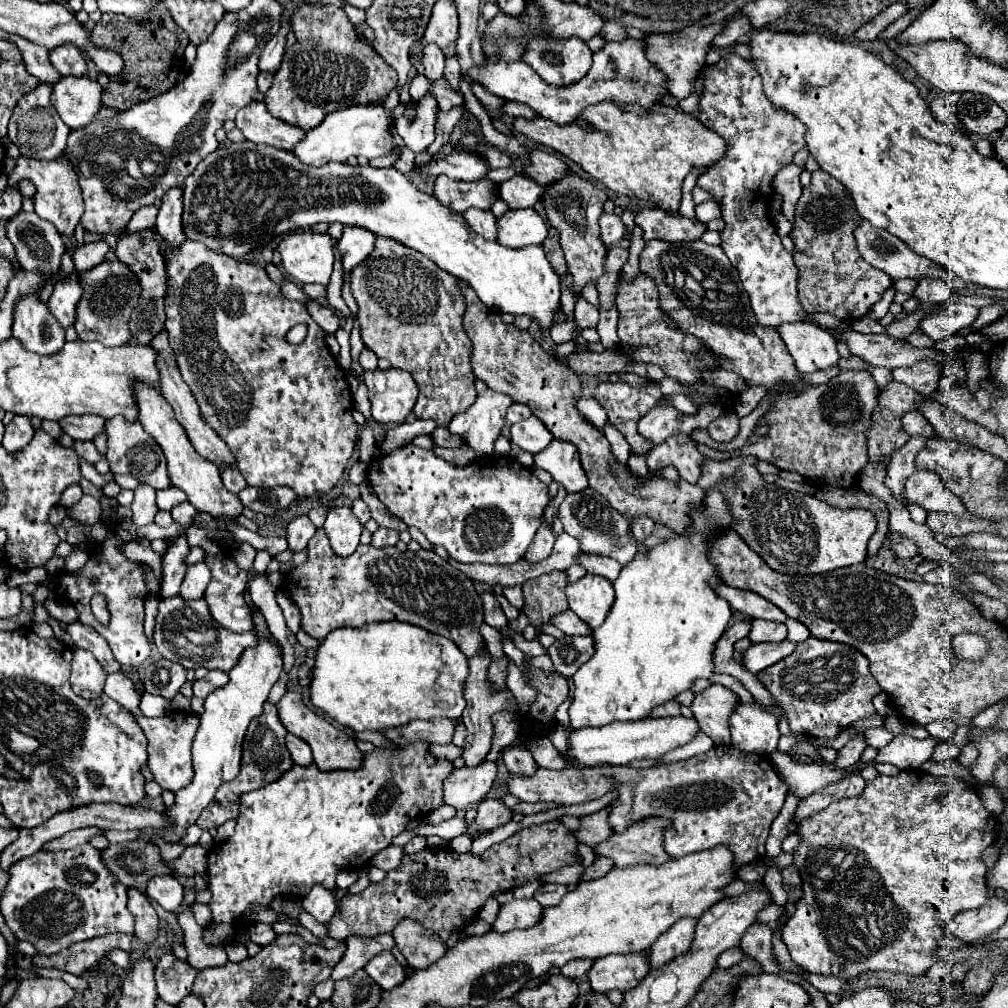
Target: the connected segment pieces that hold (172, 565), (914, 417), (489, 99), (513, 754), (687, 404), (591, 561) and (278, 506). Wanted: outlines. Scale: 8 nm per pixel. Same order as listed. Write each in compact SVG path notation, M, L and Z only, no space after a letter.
M178 536L166 556L162 558L162 584L160 584L160 594L162 598L170 598L170 596L176 596L178 590L180 590L180 584L184 580L184 574L186 574L186 556L190 552L190 544L186 540L186 536Z
M908 412L902 416L902 426L910 436L924 436L924 438L934 438L936 430L930 426L930 422L920 414L920 412Z
M472 86L472 92L476 94L476 98L482 102L482 106L488 110L488 114L490 114L490 118L492 118L492 122L494 122L494 126L500 130L500 132L504 132L504 134L510 134L510 130L498 120L498 110L500 110L500 106L502 106L502 98L498 98L498 96L494 96L494 94L490 94L490 92L486 92L482 86Z
M516 744L508 746L506 750L502 750L502 760L504 760L508 772L532 774L538 768L534 758L532 758L532 754L530 754L530 750L524 748L524 746L516 746Z
M670 394L664 396L662 402L670 402L670 406L674 406L676 410L684 412L684 414L696 414L696 406L690 402L690 398L686 398L684 394Z
M582 554L580 556L580 566L584 566L588 570L588 574L598 574L608 578L610 582L614 582L622 570L620 562L614 562L612 558L606 556L590 556L590 554Z
M246 486L242 494L238 494L242 504L254 512L262 512L266 516L274 516L282 512L296 494L290 488L278 486L278 488L258 488L258 486Z

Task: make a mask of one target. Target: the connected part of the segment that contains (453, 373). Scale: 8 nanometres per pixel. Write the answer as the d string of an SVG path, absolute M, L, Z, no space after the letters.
M378 238L374 252L362 264L358 264L350 276L352 296L358 304L358 322L364 336L364 346L378 358L390 360L392 368L400 368L416 380L420 388L420 400L414 406L414 414L418 418L430 418L438 422L438 426L448 426L454 414L470 408L478 396L474 388L476 378L470 366L472 342L462 328L466 300L458 286L460 280L444 270L438 270L438 266L418 254L418 250L410 250L408 246L402 246L390 238Z

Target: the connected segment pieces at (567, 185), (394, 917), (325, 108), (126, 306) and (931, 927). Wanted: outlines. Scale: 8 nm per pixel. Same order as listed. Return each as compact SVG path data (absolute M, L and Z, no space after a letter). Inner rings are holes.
M570 174L564 180L546 188L544 206L546 206L548 224L560 232L560 244L568 262L568 272L574 278L572 282L574 294L580 294L586 284L596 286L598 278L606 274L604 262L608 248L600 238L600 226L598 226L598 218L602 216L602 206L606 200L608 196L604 194L602 188L590 184L588 180L582 180L576 174Z
M546 822L518 830L512 838L494 844L484 854L456 854L450 848L424 848L416 854L406 854L396 870L390 870L382 882L370 884L360 894L342 898L342 908L326 922L330 938L344 940L350 934L378 936L392 932L398 922L410 918L438 934L440 930L464 930L474 924L480 908L498 892L514 890L536 878L576 864L574 834L560 822Z
M300 6L292 18L292 30L296 34L296 44L286 50L282 66L274 74L274 82L264 98L266 108L274 118L308 132L340 108L384 100L396 86L396 70L358 38L342 8ZM296 70L306 70L306 78L294 76Z
M102 262L96 268L82 274L82 300L78 302L74 328L80 340L98 340L104 346L122 346L134 340L128 328L128 320L138 306L142 288L138 286L138 276L122 262Z
M904 770L898 776L878 776L872 782L866 782L864 792L858 798L844 798L838 802L832 802L824 812L814 814L812 818L802 820L798 826L798 834L802 836L802 842L796 848L794 864L800 870L802 876L802 890L804 896L796 904L794 916L788 918L788 922L782 928L782 940L792 956L792 960L802 966L806 972L822 974L822 976L838 976L838 978L852 978L862 972L870 970L888 970L888 972L900 972L908 976L924 976L936 962L934 952L940 950L938 938L946 934L946 924L960 912L970 908L980 908L986 904L986 864L982 862L982 850L986 850L994 842L998 830L998 820L982 806L980 796L976 790L972 790L964 780L956 776L932 776L924 770Z

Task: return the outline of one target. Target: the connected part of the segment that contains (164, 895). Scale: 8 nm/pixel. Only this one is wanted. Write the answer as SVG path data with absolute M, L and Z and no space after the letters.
M154 876L146 886L146 894L164 910L176 912L184 900L184 888L174 876Z

